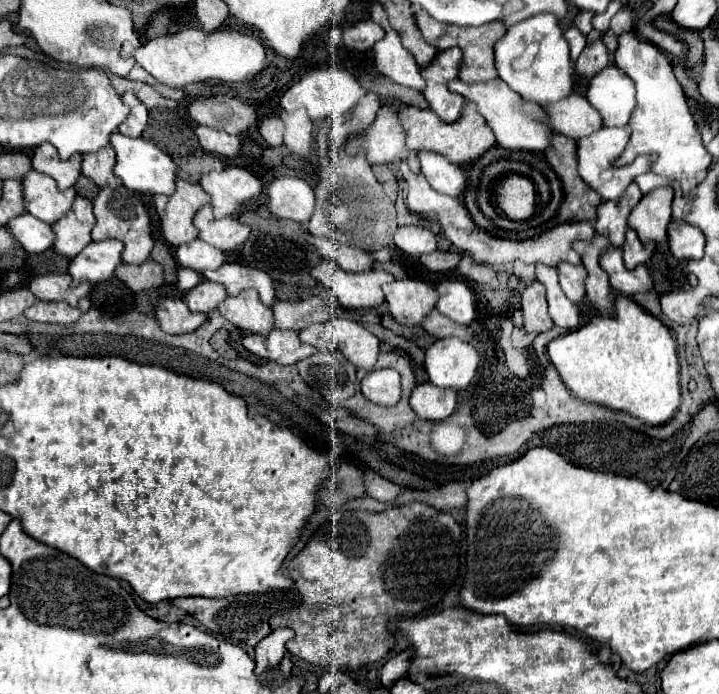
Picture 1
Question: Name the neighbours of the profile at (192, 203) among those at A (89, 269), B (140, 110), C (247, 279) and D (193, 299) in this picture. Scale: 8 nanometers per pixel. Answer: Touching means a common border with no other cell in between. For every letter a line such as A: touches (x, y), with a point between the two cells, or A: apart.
A: apart
B: apart
C: apart
D: apart

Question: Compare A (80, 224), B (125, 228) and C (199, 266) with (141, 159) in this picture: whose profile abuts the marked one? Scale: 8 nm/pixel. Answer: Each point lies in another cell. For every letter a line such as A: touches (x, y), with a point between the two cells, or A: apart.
A: apart
B: touches (130, 189)
C: apart

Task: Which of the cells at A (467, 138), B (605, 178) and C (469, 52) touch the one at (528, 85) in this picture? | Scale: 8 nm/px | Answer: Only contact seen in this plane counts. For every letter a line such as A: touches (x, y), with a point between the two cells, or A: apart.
A: apart
B: apart
C: touches (494, 52)

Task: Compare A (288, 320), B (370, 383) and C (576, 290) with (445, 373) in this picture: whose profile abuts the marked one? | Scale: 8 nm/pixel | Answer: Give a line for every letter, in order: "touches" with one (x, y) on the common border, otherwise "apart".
A: apart
B: apart
C: apart

